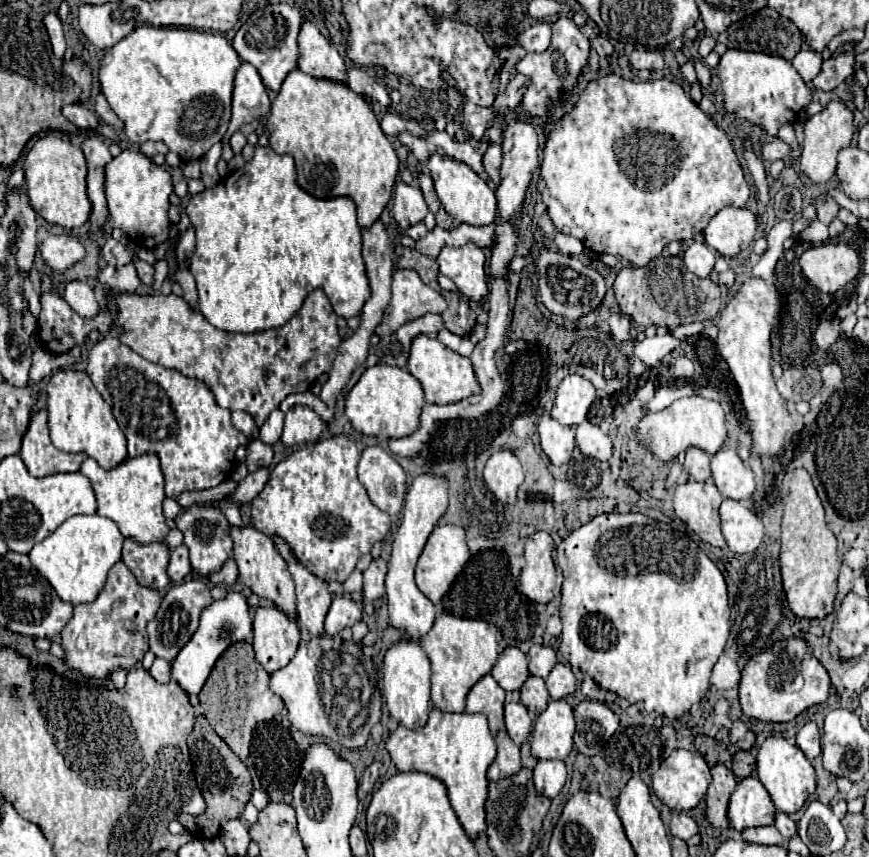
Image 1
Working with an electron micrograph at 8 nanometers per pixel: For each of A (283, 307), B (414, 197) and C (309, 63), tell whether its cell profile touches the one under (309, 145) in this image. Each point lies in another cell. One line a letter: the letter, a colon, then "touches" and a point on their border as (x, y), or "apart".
A: touches (312, 195)
B: touches (393, 191)
C: touches (321, 78)

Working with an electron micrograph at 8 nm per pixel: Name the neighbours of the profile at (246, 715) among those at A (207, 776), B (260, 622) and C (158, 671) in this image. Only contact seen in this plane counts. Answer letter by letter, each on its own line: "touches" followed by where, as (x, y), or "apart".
A: touches (222, 738)
B: touches (257, 660)
C: apart

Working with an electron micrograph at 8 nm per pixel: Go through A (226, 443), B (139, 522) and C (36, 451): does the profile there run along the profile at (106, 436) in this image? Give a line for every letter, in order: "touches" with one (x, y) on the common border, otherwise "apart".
A: touches (111, 411)
B: touches (105, 468)
C: touches (54, 444)

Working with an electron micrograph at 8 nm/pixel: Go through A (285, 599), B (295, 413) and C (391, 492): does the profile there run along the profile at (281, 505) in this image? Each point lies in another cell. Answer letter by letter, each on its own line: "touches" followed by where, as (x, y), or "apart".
A: touches (262, 532)
B: touches (315, 441)
C: touches (366, 489)

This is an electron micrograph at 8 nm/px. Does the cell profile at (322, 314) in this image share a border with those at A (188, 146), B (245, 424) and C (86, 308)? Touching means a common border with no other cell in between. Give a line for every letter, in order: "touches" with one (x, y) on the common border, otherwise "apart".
A: apart
B: touches (248, 414)
C: touches (79, 314)

